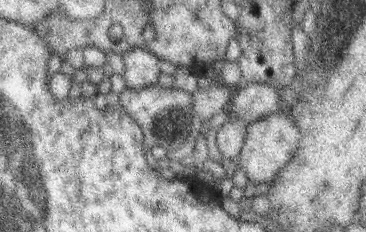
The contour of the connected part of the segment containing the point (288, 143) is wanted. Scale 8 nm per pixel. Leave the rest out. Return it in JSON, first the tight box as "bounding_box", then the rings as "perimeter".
{"bounding_box":[237,109,300,183],"perimeter":[[[288,109],[269,113],[263,118],[250,122],[245,127],[245,136],[237,155],[237,163],[250,183],[270,183],[293,156],[300,134],[287,113]]]}

